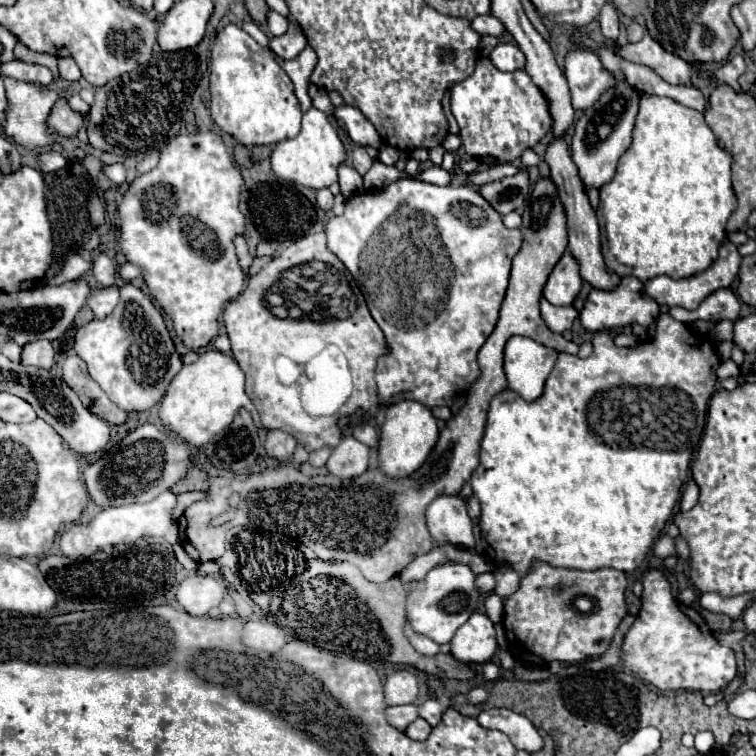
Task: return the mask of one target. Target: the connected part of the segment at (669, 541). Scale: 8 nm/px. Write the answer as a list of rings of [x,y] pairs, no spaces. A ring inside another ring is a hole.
[[[662,535],[656,545],[654,545],[654,555],[660,557],[660,559],[666,559],[670,555],[676,555],[676,549],[674,549],[674,539],[670,535]]]

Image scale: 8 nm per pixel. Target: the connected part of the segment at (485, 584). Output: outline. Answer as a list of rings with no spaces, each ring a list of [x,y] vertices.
[[[480,573],[478,577],[476,577],[476,589],[480,589],[480,593],[482,595],[488,595],[488,593],[492,593],[494,591],[494,575],[492,573]]]

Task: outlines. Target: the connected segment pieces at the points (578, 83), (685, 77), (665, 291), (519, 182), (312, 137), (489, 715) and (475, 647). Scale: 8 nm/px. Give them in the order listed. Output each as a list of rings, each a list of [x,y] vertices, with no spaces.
[[[576,49],[566,55],[564,71],[572,95],[574,109],[590,109],[608,89],[618,85],[618,79],[606,71],[596,53]]]
[[[648,31],[644,33],[644,39],[638,43],[628,43],[624,47],[610,43],[608,49],[626,61],[650,67],[670,85],[690,85],[690,75],[692,75],[690,63],[662,49],[662,45],[654,41]]]
[[[726,241],[722,247],[720,247],[720,255],[718,255],[718,261],[708,267],[704,273],[696,275],[696,277],[688,277],[688,279],[672,279],[672,277],[666,277],[666,275],[660,275],[660,277],[654,277],[650,279],[646,285],[644,285],[644,293],[654,297],[660,305],[668,305],[668,307],[682,307],[682,309],[696,309],[700,305],[700,301],[704,297],[708,297],[712,291],[716,289],[722,289],[722,287],[730,287],[732,281],[736,279],[738,275],[738,269],[740,269],[740,261],[742,261],[742,255],[738,253],[736,245]]]
[[[520,169],[516,175],[486,183],[478,189],[478,193],[500,213],[506,215],[510,211],[516,211],[522,207],[522,203],[528,197],[528,173]]]
[[[310,107],[302,117],[300,133],[290,141],[280,141],[270,155],[270,161],[272,171],[280,175],[284,181],[300,183],[312,189],[322,189],[338,181],[338,167],[346,161],[346,147],[336,127],[330,123],[328,115],[318,111],[316,107]]]
[[[488,709],[482,711],[478,719],[486,729],[498,729],[506,733],[516,749],[522,749],[526,753],[536,753],[544,747],[544,741],[534,729],[534,725],[524,715],[518,715],[510,709]]]
[[[474,613],[452,637],[450,653],[462,663],[486,663],[496,651],[494,623],[484,613]]]

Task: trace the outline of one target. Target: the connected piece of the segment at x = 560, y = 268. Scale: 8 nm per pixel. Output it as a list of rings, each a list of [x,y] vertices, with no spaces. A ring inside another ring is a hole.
[[[566,251],[546,281],[544,297],[552,305],[572,305],[580,289],[582,289],[580,265],[574,259],[574,255]]]

